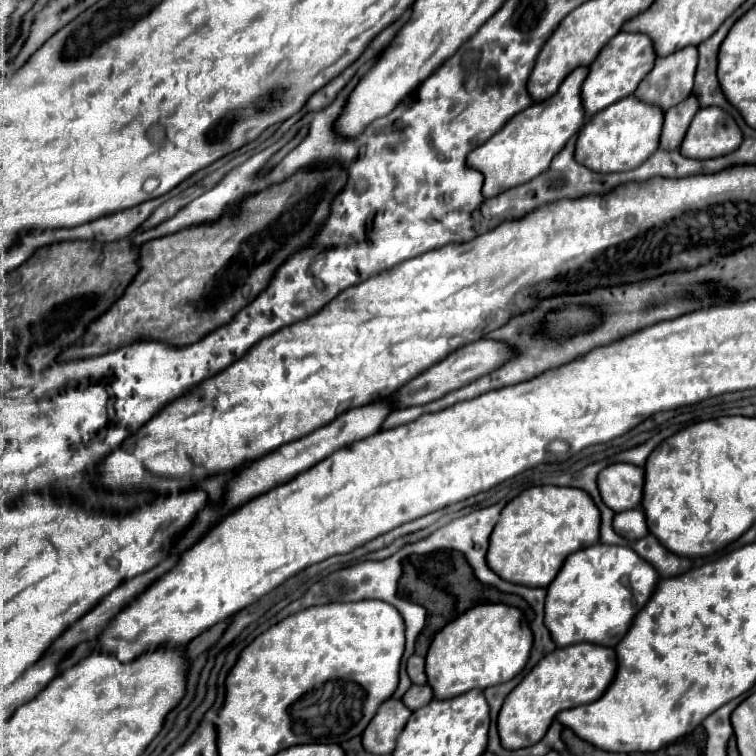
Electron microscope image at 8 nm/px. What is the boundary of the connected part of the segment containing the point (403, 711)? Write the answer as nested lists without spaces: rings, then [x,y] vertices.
[[[387,699],[363,731],[363,747],[373,755],[393,753],[397,737],[403,731],[409,717],[411,711],[403,705],[401,699]]]

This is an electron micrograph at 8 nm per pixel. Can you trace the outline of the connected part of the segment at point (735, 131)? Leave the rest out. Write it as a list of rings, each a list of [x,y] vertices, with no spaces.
[[[703,107],[683,139],[681,153],[695,159],[711,159],[735,151],[743,141],[739,125],[721,107]]]

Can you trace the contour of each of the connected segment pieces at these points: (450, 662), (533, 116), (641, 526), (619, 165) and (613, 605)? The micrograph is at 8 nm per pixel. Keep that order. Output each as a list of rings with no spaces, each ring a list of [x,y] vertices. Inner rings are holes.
[[[481,603],[449,621],[431,641],[425,671],[435,699],[459,697],[471,689],[487,689],[507,683],[529,661],[533,631],[517,607]]]
[[[579,67],[575,69],[559,87],[559,93],[555,93],[551,99],[533,103],[523,113],[515,115],[495,137],[491,137],[485,145],[471,151],[467,157],[467,163],[481,171],[485,177],[483,183],[483,195],[495,197],[511,187],[517,187],[525,181],[531,181],[539,173],[547,171],[551,165],[551,159],[559,149],[565,147],[565,143],[579,133],[579,129],[585,123],[585,111],[581,105],[581,87],[587,79],[589,69]]]
[[[631,509],[627,513],[617,513],[615,519],[613,519],[613,525],[615,525],[615,531],[631,543],[649,535],[645,513],[641,509]]]
[[[635,95],[609,105],[599,115],[591,117],[577,137],[575,159],[589,169],[599,173],[619,173],[637,169],[643,161],[647,161],[659,147],[661,131],[665,123],[665,111],[657,105],[649,105]]]
[[[597,543],[573,553],[563,563],[559,577],[547,587],[545,625],[557,647],[583,641],[615,647],[629,631],[635,615],[651,599],[659,583],[655,567],[631,547]]]

